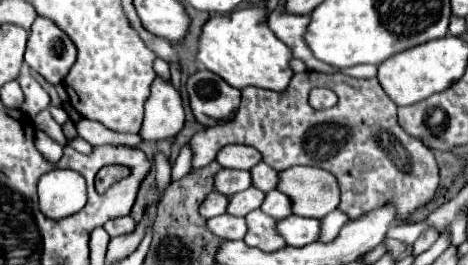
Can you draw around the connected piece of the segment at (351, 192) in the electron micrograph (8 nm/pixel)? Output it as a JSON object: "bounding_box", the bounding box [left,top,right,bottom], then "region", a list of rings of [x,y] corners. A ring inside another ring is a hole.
{"bounding_box":[190,71,438,225],"region":[[[316,71],[296,73],[284,93],[246,87],[242,89],[240,109],[230,121],[214,125],[214,127],[204,127],[192,137],[190,141],[192,169],[190,171],[202,169],[210,161],[214,161],[218,151],[224,145],[230,145],[230,143],[250,145],[250,147],[256,147],[262,153],[264,163],[272,165],[276,171],[284,171],[294,165],[312,165],[312,167],[330,171],[338,179],[340,191],[342,191],[342,201],[338,209],[344,211],[350,219],[358,219],[360,215],[376,207],[382,207],[384,203],[394,203],[398,211],[394,225],[402,225],[418,207],[426,205],[434,197],[434,191],[438,187],[438,165],[436,165],[432,151],[424,147],[420,139],[404,133],[404,129],[398,125],[396,109],[398,109],[396,103],[392,103],[392,99],[380,87],[378,77],[356,79],[340,71],[336,73],[316,73]],[[314,87],[330,87],[332,91],[336,91],[338,103],[332,109],[324,109],[324,111],[312,109],[308,105],[308,93]]]}

